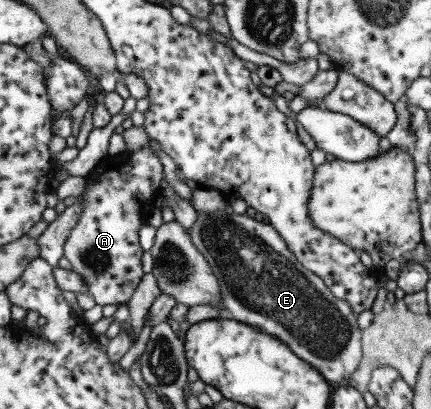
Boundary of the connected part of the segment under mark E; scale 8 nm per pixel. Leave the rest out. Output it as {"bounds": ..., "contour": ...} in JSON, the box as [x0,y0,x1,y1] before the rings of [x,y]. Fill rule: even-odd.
{"bounds":[187,210,362,386],"contour":[[[216,210],[210,214],[196,212],[196,220],[187,232],[191,244],[204,256],[217,277],[226,316],[246,325],[260,327],[262,332],[278,337],[292,349],[292,353],[296,353],[296,357],[316,369],[331,386],[347,386],[348,377],[356,371],[362,359],[361,330],[356,326],[356,313],[345,301],[335,299],[317,275],[295,261],[272,225],[264,224],[258,216]]]}

